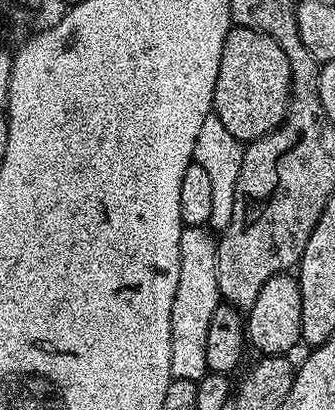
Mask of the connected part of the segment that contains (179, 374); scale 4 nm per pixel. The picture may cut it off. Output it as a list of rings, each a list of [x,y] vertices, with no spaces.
[[[206,226],[184,227],[181,233],[181,277],[177,277],[177,293],[173,297],[169,337],[169,369],[172,379],[198,383],[206,377],[205,337],[209,334],[209,320],[220,305],[216,236]]]

